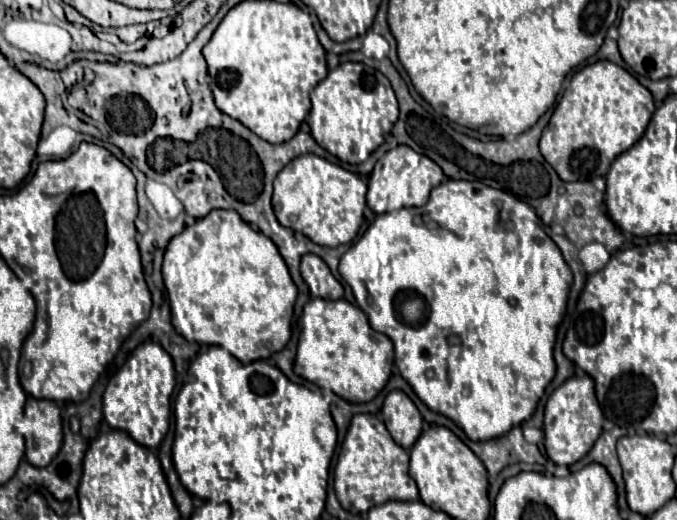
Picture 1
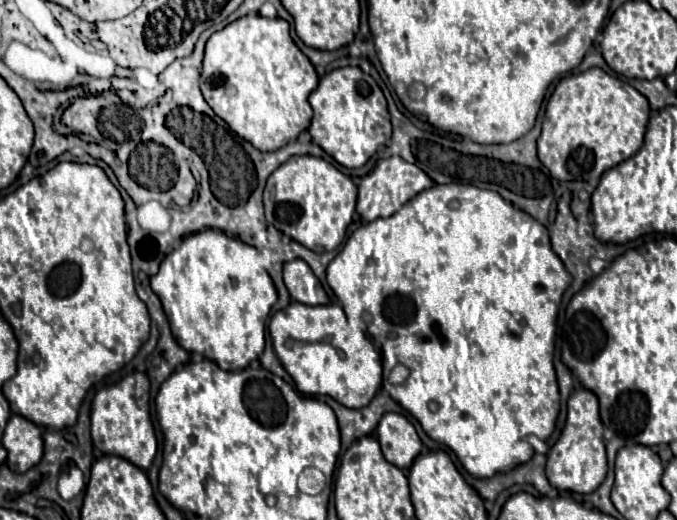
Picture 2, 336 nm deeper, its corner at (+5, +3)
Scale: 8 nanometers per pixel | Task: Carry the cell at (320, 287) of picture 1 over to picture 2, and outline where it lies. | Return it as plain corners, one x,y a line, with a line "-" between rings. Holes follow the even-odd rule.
302,259
288,261
284,265
284,283
294,301
302,301
304,305
326,305
328,295
322,289
320,281
312,273
312,269

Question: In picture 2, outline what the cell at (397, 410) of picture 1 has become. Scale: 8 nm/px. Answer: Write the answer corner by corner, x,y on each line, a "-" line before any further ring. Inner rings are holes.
386,413
380,419
376,433
386,461
398,469
410,469
422,451
422,441
414,425
404,415

